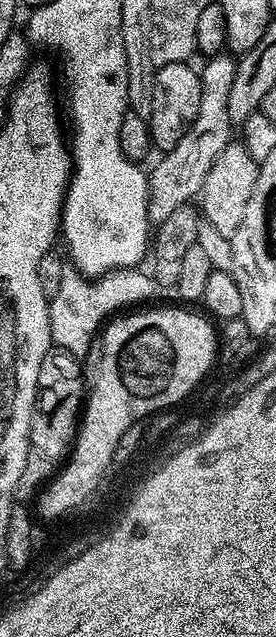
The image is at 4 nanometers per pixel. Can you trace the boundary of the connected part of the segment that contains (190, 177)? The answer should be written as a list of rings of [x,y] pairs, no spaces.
[[[223,52],[218,57],[209,59],[205,64],[207,66],[201,67],[200,70],[202,76],[202,95],[200,96],[200,112],[196,116],[194,125],[182,137],[180,144],[176,144],[176,148],[172,148],[161,155],[162,159],[155,164],[154,171],[151,169],[148,174],[150,179],[148,216],[151,223],[154,224],[168,220],[168,216],[172,216],[172,212],[176,212],[176,208],[187,205],[191,200],[197,199],[201,195],[202,185],[212,168],[212,164],[220,156],[220,152],[224,152],[224,148],[229,146],[232,141],[232,135],[230,135],[232,123],[228,116],[228,94],[232,92],[232,82],[236,80],[237,61],[229,53]]]

